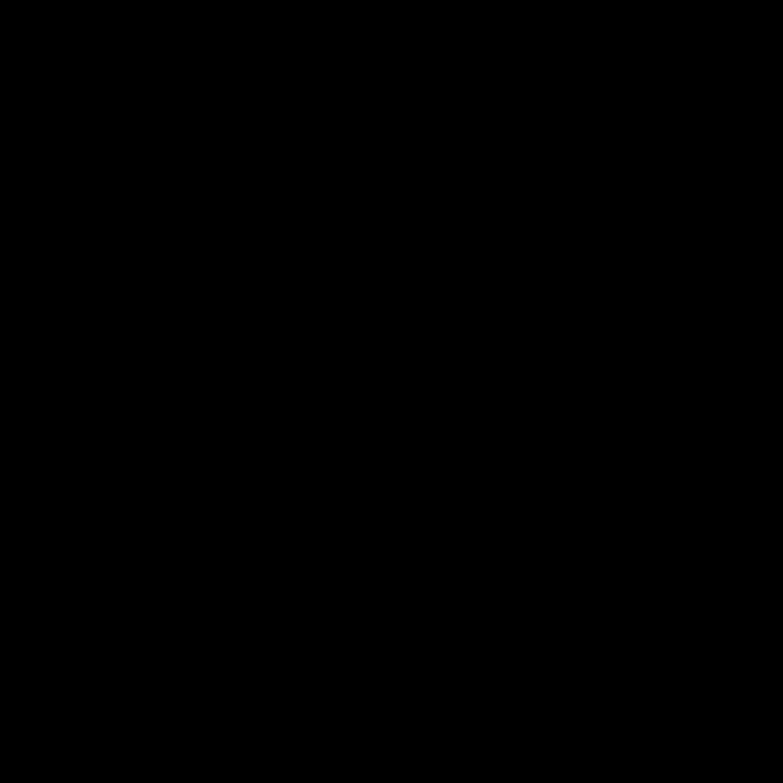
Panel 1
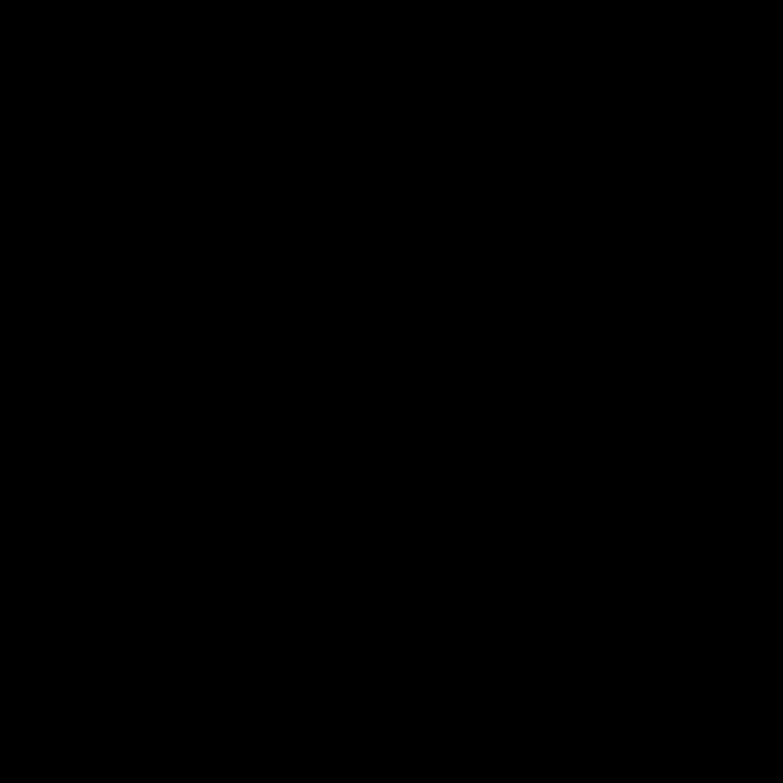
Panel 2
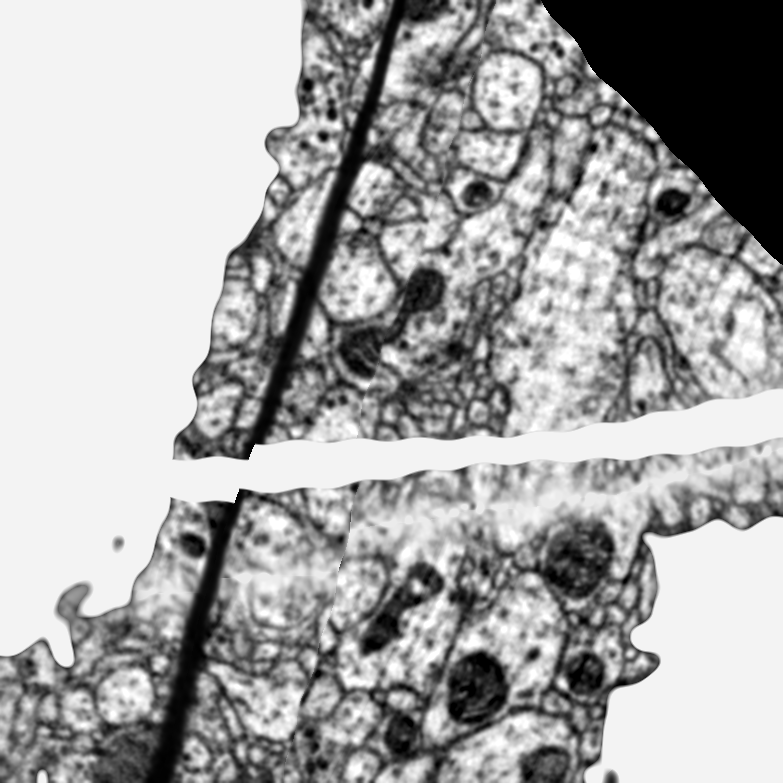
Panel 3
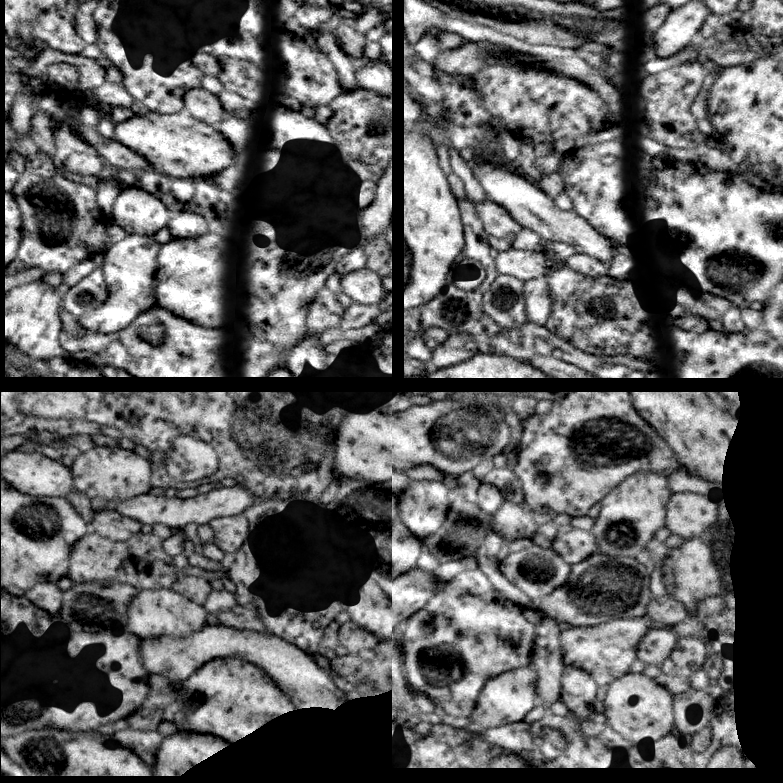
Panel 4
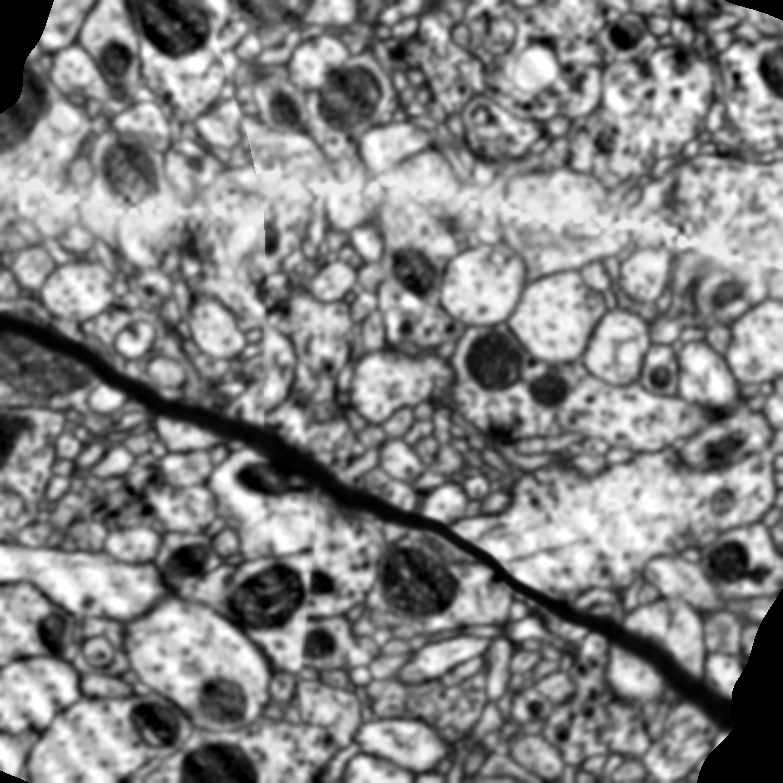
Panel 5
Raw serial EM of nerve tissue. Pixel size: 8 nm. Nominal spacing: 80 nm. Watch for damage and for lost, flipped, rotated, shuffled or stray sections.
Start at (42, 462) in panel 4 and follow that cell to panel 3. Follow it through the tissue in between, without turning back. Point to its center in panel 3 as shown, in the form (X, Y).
(354, 590)

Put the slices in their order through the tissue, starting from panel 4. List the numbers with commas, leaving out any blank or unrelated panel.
4, 5, 3

